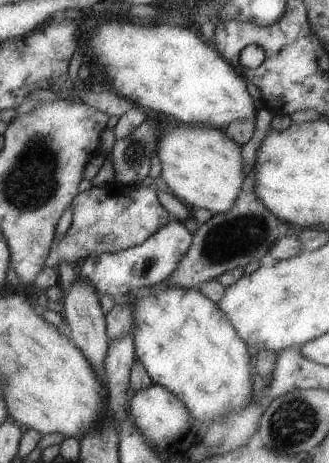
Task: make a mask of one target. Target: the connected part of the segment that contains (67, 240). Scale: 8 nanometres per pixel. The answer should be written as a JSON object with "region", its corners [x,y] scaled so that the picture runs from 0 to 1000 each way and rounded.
{"region":[[[350,389],[240,415],[222,430],[219,449],[219,482],[188,514],[161,518],[137,577],[179,581],[188,564],[234,577],[277,551],[350,549],[432,529],[523,473],[483,436],[471,400],[410,404]]]}

